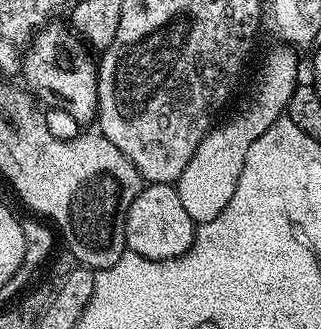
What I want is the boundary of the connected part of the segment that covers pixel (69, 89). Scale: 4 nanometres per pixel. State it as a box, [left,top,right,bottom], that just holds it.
[22,23,98,126]

